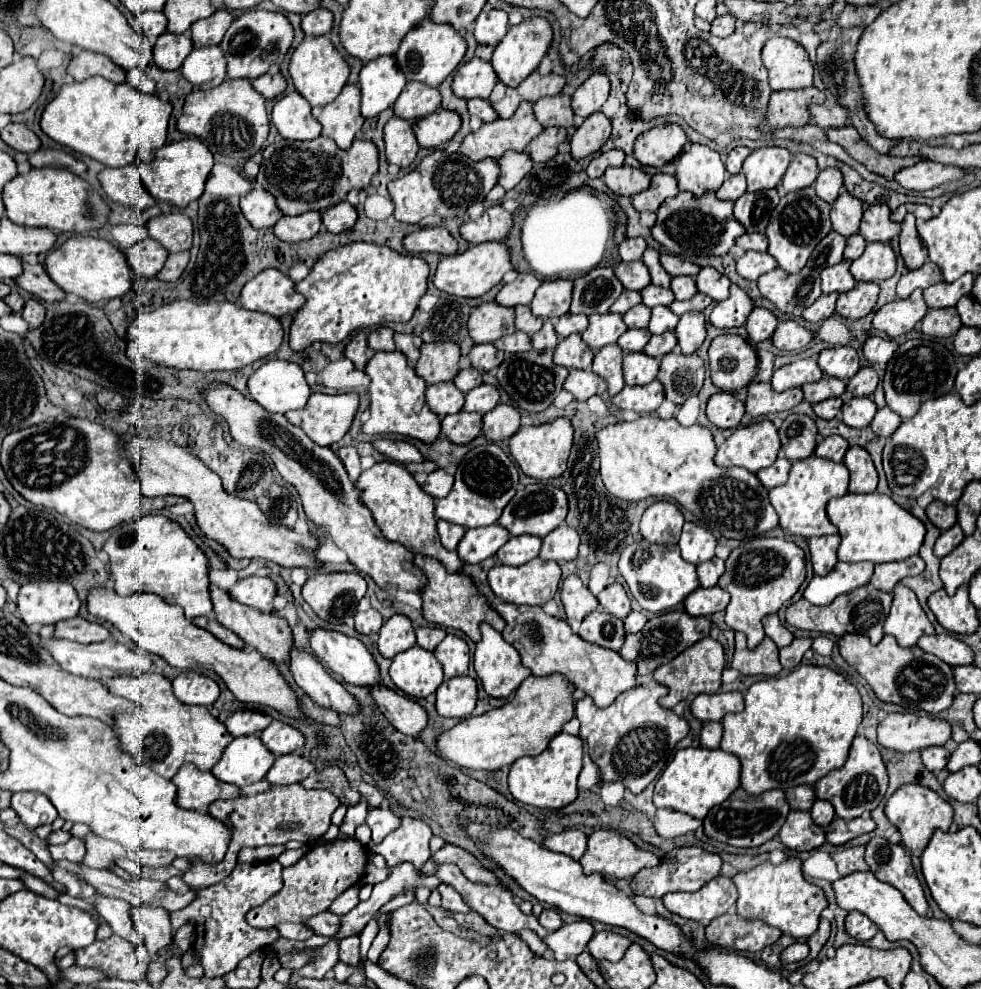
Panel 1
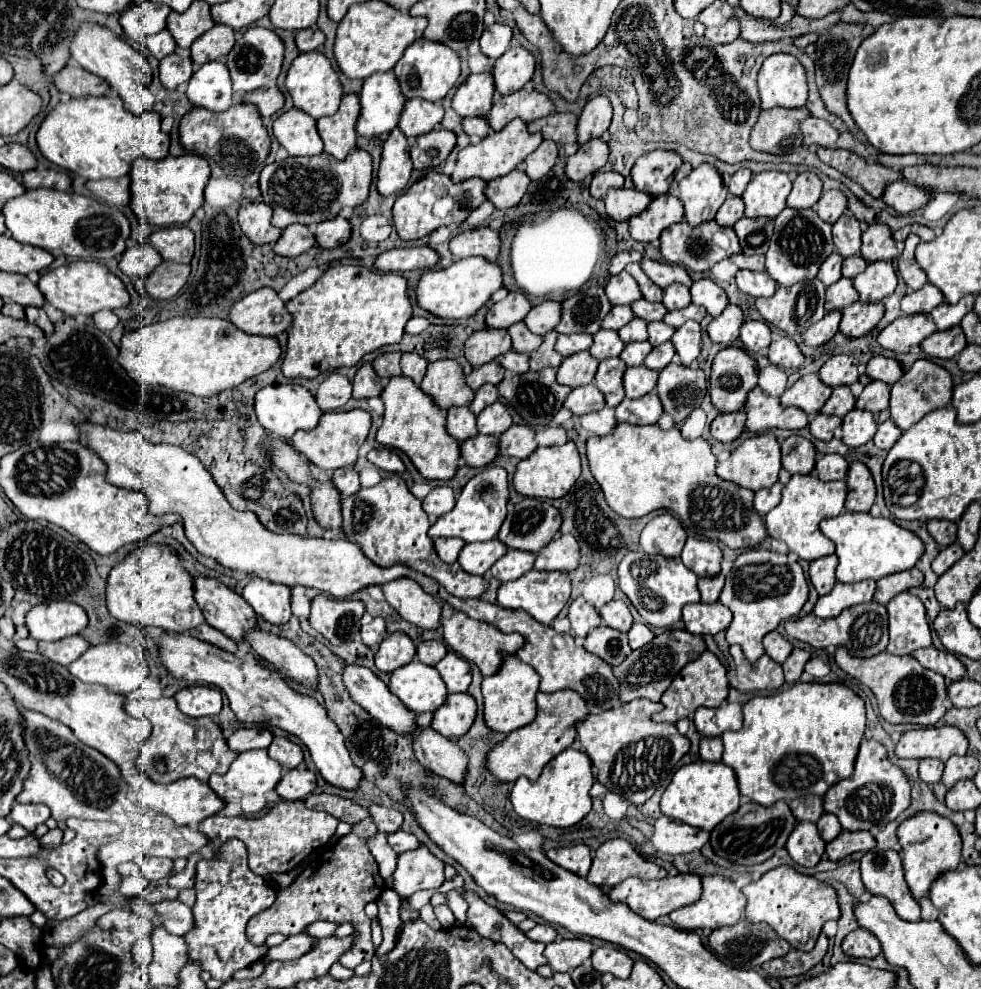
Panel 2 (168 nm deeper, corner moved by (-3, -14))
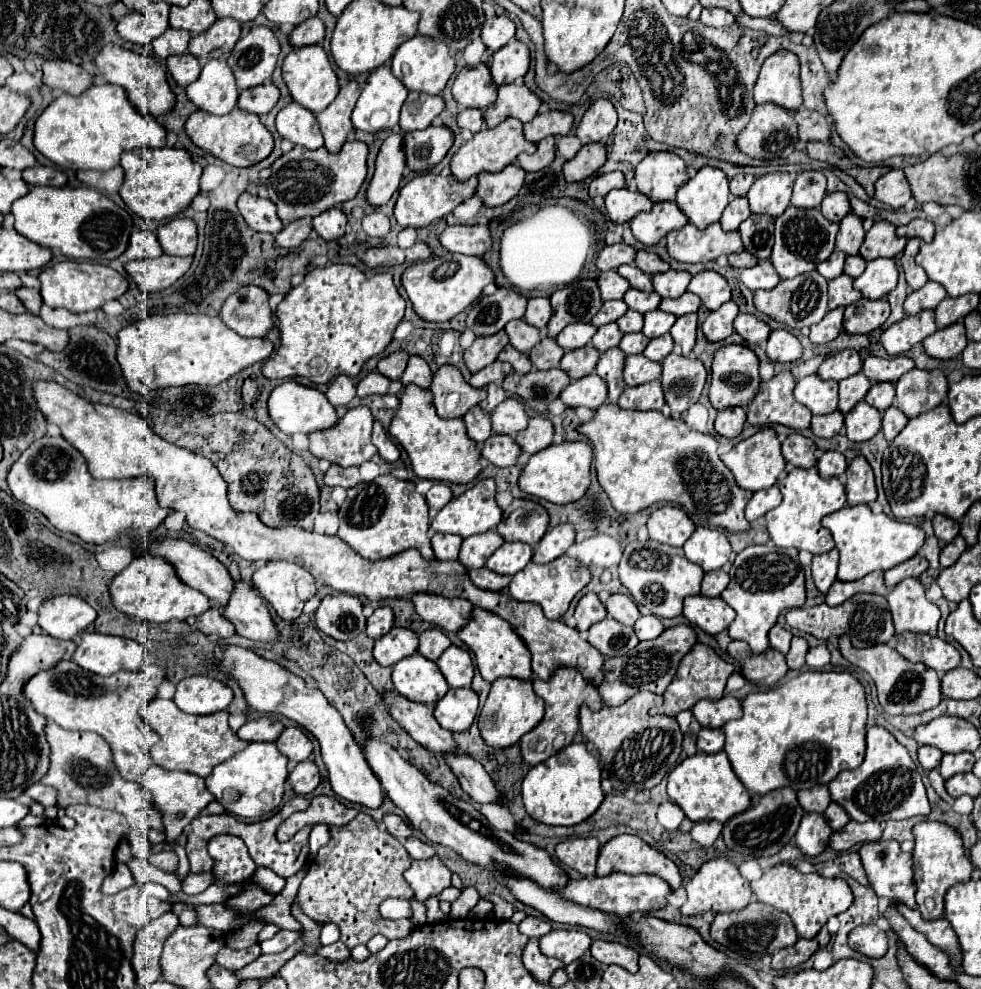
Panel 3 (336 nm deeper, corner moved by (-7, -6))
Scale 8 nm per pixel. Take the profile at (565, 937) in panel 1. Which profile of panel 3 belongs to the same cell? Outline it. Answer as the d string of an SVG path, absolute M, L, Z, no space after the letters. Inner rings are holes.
M552 930L550 934L540 938L540 950L546 956L558 958L564 964L578 960L592 944L592 938L580 930Z

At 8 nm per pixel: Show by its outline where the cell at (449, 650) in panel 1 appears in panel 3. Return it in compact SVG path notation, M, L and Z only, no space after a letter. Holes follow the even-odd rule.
M450 646L448 650L444 650L444 654L438 658L436 664L440 666L450 688L470 686L472 676L474 676L474 664L472 664L468 650L458 648L458 646Z

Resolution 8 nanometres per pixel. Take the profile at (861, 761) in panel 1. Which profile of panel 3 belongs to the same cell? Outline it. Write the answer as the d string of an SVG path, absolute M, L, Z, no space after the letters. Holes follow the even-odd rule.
M872 726L866 732L866 758L862 766L856 770L840 772L828 784L828 790L832 800L840 804L856 822L904 820L930 812L926 788L920 780L916 764L912 762L908 750L882 726Z

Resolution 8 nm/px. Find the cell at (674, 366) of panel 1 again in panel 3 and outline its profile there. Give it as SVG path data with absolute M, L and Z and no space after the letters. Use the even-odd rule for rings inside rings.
M668 354L662 362L662 390L672 416L682 416L698 402L706 384L706 368L696 358Z

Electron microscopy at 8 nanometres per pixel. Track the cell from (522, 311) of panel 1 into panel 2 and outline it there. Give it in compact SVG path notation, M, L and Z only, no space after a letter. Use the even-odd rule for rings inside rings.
M518 322L518 324L512 324L508 328L508 334L512 336L512 350L516 352L522 352L522 354L530 354L534 352L538 346L540 346L540 336L532 334L524 322Z

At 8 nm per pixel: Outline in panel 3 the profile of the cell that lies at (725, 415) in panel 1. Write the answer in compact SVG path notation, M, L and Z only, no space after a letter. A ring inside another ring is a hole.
M724 408L716 416L716 432L726 438L736 438L746 422L744 408Z

